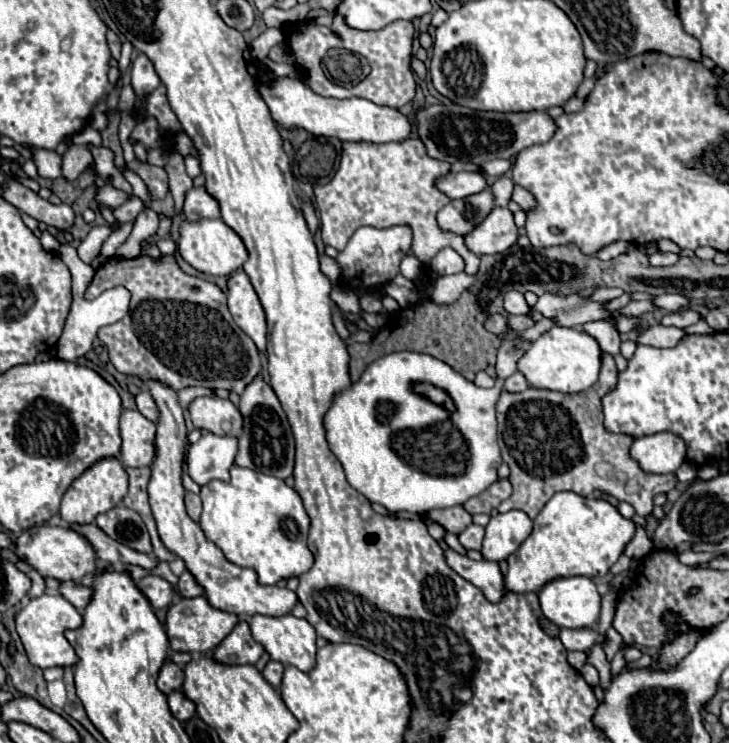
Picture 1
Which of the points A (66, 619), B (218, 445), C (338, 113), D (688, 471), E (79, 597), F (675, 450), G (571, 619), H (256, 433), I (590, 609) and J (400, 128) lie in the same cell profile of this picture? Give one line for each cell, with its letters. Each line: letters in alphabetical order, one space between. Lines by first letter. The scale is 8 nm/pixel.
A
B
C J
D
E
F
G I
H

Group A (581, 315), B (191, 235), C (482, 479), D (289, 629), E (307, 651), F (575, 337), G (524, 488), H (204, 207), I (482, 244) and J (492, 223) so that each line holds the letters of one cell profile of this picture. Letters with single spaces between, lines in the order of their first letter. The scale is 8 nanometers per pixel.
A
B
C
D E
F
G
H
I J

